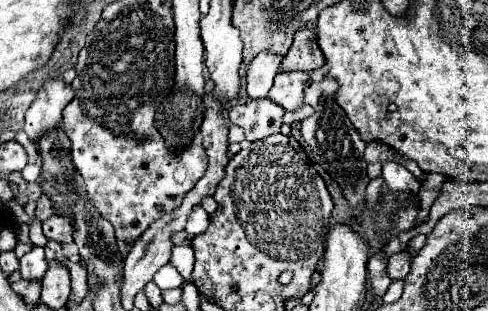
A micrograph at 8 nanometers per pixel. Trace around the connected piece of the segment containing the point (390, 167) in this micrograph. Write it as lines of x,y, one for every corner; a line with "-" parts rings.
386,160
382,164
382,178
386,180
388,188
394,192
406,192
407,195
416,197
420,190
420,182
398,162

